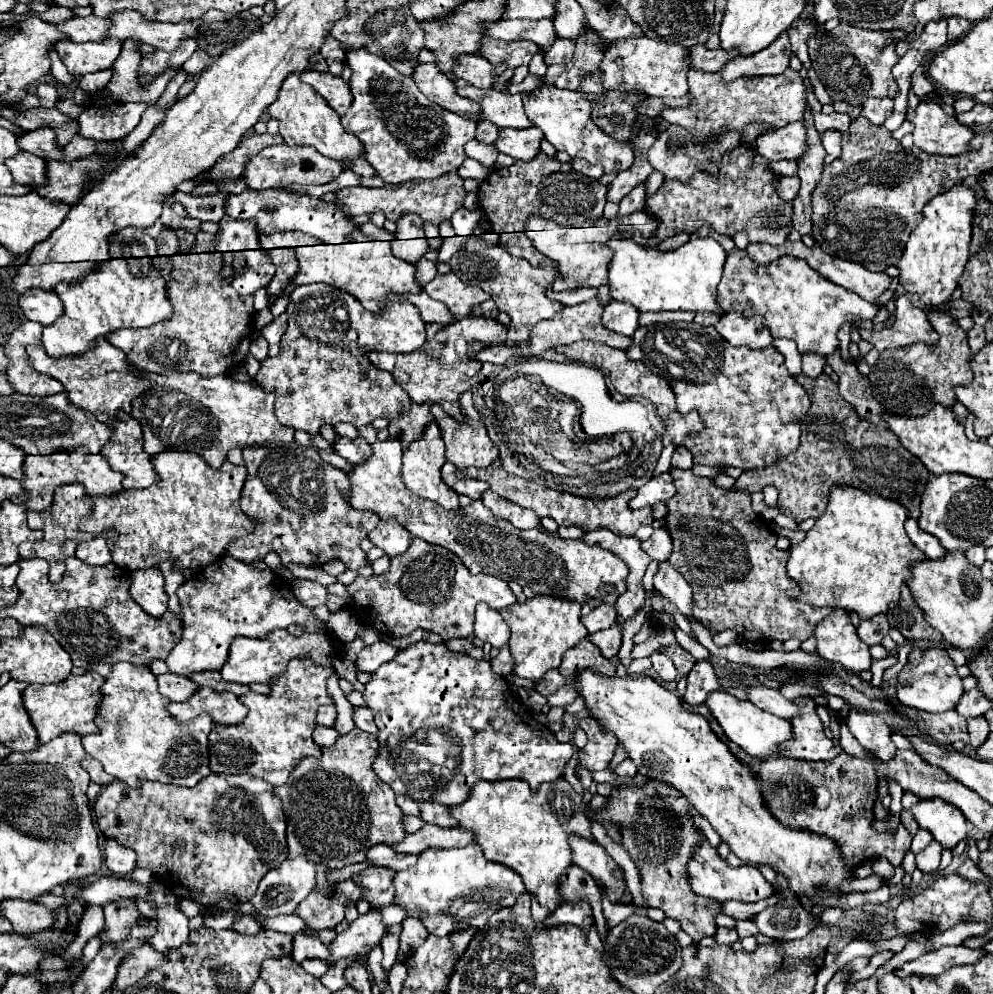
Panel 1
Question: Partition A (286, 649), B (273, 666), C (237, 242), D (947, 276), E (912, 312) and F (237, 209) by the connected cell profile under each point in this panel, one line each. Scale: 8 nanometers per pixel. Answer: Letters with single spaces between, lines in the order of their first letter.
A B
C
D
E
F

